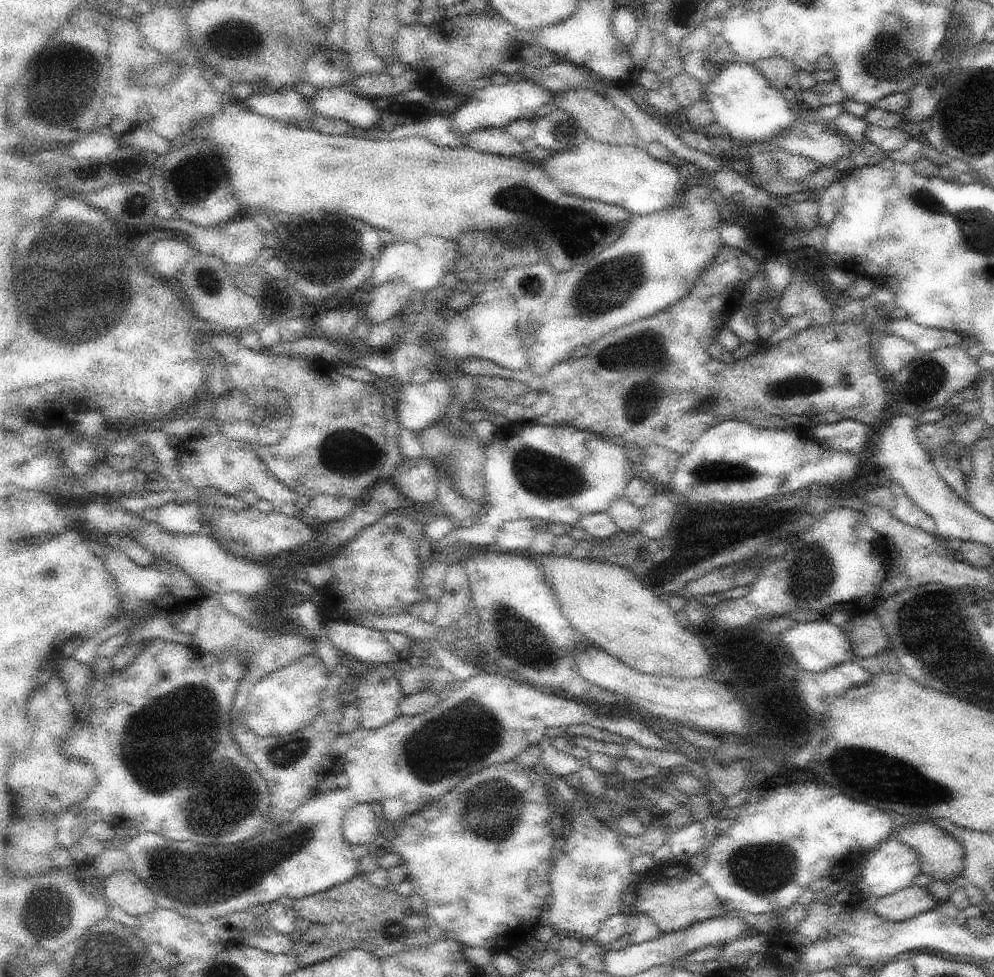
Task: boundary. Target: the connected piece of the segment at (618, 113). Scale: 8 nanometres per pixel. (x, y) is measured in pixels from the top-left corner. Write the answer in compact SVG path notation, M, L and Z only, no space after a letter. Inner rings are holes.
M572 88L572 90L560 90L558 94L554 93L552 102L558 109L564 110L593 140L631 146L639 144L634 124L606 95L598 94L590 88Z

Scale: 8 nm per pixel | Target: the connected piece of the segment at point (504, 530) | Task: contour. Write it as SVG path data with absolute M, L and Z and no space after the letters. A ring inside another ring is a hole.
M516 519L506 522L497 534L495 546L502 552L529 553L538 528L531 519Z

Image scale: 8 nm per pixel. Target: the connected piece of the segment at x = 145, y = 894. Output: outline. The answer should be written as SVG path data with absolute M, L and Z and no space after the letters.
M114 872L104 882L104 894L110 906L118 904L132 916L148 914L156 909L152 890L134 872Z

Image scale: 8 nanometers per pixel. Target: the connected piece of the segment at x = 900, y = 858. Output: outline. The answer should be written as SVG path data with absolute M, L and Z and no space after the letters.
M894 836L870 854L861 879L880 899L913 886L920 875L920 856Z

